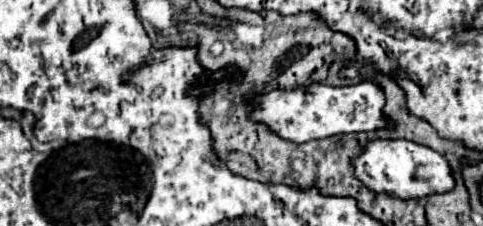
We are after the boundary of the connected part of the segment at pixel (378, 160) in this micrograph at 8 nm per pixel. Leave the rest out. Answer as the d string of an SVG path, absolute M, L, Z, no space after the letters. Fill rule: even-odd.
M375 139L351 161L355 177L373 193L387 193L397 199L423 199L429 195L447 193L455 187L455 177L449 161L437 151L417 145L407 139Z

